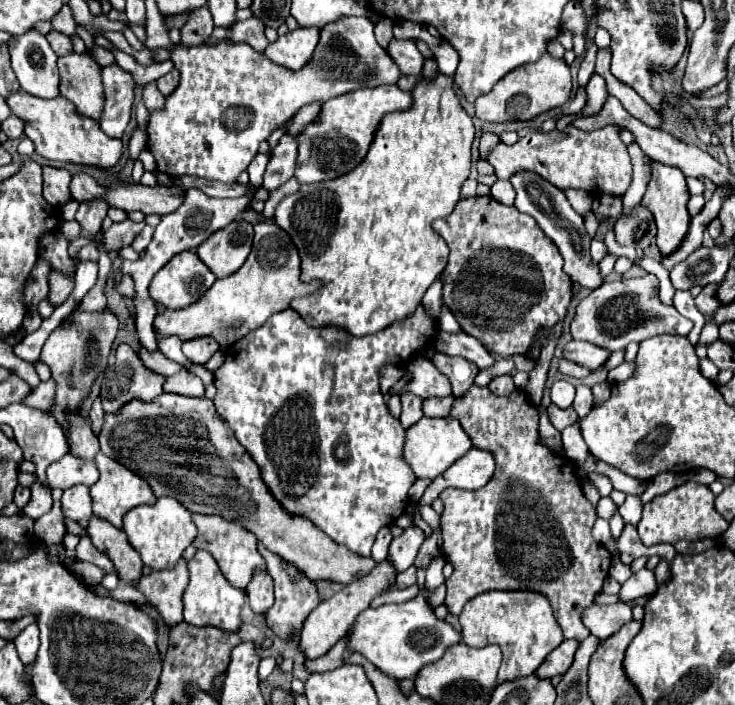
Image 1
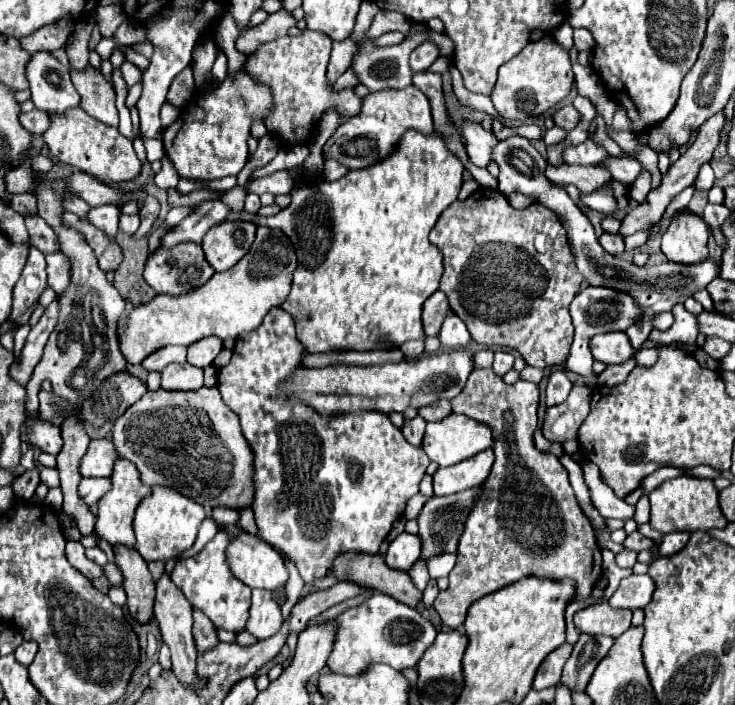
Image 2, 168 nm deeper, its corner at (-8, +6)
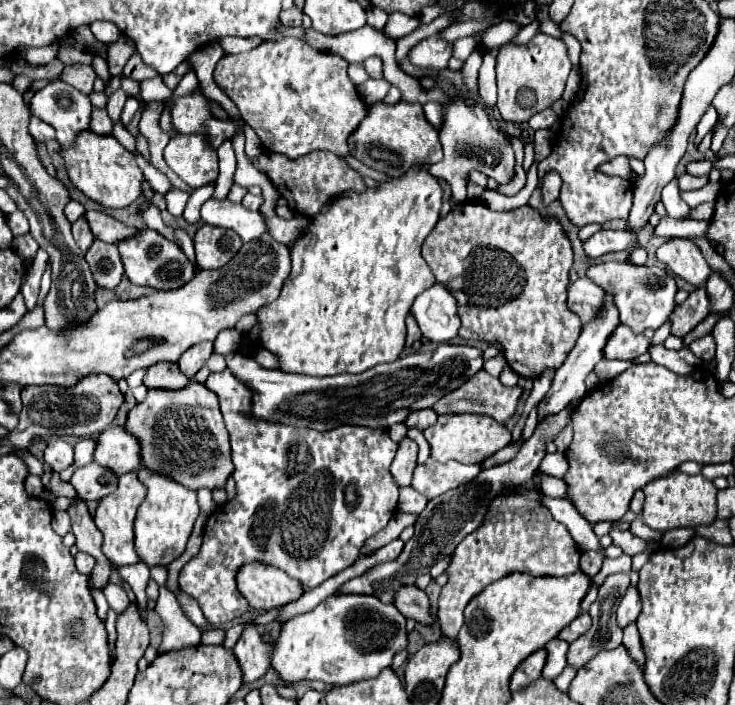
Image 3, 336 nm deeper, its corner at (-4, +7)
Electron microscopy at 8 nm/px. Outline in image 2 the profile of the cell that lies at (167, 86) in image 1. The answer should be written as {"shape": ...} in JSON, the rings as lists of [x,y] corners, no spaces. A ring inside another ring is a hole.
{"shape":[[[186,67],[171,83],[171,89],[167,93],[167,103],[175,107],[183,107],[187,105],[187,101],[192,101],[193,97],[195,97],[193,69]]]}

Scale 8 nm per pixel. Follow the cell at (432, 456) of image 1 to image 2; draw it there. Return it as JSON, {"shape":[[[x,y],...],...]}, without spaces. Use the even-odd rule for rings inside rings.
{"shape":[[[451,413],[439,423],[427,423],[423,451],[437,465],[455,465],[493,445],[491,427]]]}

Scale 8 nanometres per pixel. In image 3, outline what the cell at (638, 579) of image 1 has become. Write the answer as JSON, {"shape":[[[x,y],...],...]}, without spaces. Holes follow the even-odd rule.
{"shape":[[[629,584],[625,596],[621,598],[619,606],[617,606],[617,622],[621,628],[625,628],[629,622],[635,622],[637,616],[641,612],[641,598],[639,598],[639,590],[637,586]]]}

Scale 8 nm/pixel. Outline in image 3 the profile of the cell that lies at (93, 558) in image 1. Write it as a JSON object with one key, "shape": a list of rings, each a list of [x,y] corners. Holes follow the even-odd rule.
{"shape":[[[77,552],[77,556],[75,556],[75,566],[77,566],[79,572],[83,572],[83,574],[91,574],[91,570],[95,568],[95,558],[89,556],[89,554]]]}

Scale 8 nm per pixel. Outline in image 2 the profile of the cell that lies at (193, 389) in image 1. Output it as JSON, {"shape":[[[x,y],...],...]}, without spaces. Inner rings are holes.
{"shape":[[[171,363],[161,371],[161,387],[167,391],[193,391],[203,387],[203,371],[183,363]]]}

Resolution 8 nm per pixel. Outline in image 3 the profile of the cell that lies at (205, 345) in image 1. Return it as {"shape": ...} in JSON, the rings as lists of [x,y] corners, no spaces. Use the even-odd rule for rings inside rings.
{"shape":[[[213,342],[195,344],[195,346],[191,346],[191,348],[179,358],[177,364],[179,364],[179,368],[185,372],[185,376],[193,378],[195,372],[205,366],[205,362],[209,360],[211,354],[213,354]]]}

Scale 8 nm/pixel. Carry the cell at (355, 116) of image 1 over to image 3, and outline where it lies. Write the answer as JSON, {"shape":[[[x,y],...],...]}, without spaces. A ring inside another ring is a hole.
{"shape":[[[405,100],[397,104],[375,102],[369,106],[367,116],[359,128],[349,136],[349,154],[387,176],[401,176],[413,164],[441,162],[443,146],[439,142],[439,132],[427,124],[421,104]]]}

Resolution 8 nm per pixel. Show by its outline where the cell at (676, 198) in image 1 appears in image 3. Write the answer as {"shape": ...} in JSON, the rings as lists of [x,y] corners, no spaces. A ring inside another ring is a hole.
{"shape":[[[669,238],[657,250],[657,258],[675,276],[679,276],[691,284],[703,284],[707,280],[707,276],[711,274],[711,268],[705,262],[703,252],[689,238]]]}

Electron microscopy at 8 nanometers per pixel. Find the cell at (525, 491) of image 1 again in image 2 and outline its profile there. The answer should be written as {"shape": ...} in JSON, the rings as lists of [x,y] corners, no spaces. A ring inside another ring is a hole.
{"shape":[[[475,369],[467,379],[465,389],[451,401],[453,413],[463,413],[479,423],[489,425],[495,437],[493,443],[495,463],[491,475],[483,485],[481,499],[477,501],[465,523],[465,531],[459,539],[457,563],[449,573],[449,587],[445,591],[439,591],[433,603],[443,625],[451,629],[459,629],[463,625],[471,603],[475,603],[483,595],[495,593],[519,581],[521,577],[531,575],[541,579],[571,577],[577,581],[575,599],[587,599],[595,583],[603,575],[601,551],[597,547],[593,527],[575,499],[567,471],[553,453],[537,451],[533,445],[533,433],[537,429],[537,405],[539,405],[539,387],[535,383],[519,379],[517,383],[507,385],[501,377],[493,373],[493,369]]]}

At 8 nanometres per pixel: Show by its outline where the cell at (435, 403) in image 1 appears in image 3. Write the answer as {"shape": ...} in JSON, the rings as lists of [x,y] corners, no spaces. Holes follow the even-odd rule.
{"shape":[[[429,408],[429,410],[411,412],[411,416],[407,416],[407,420],[405,420],[405,426],[413,426],[413,428],[423,430],[423,428],[435,424],[435,420],[437,420],[437,412],[433,412],[433,408]]]}

